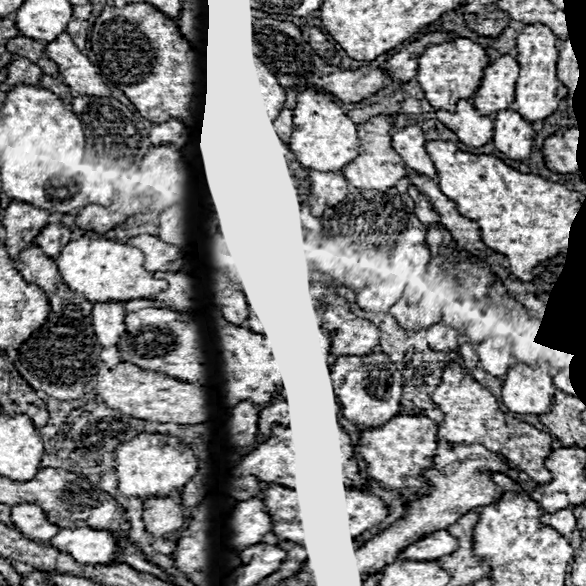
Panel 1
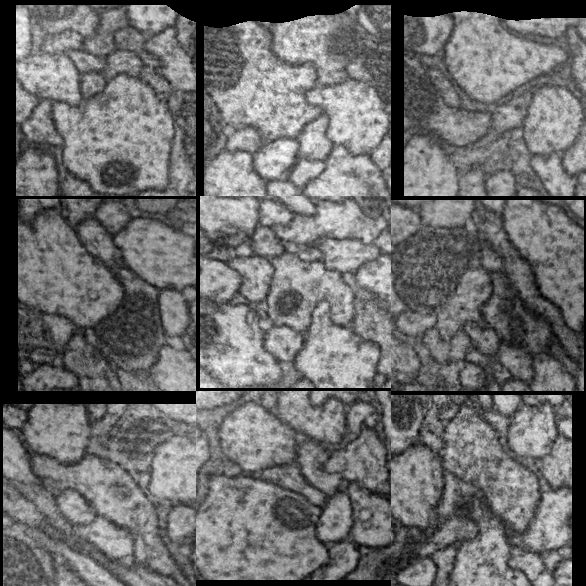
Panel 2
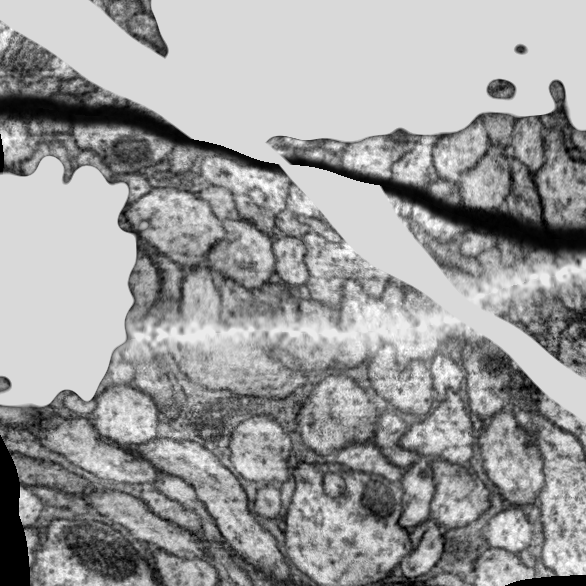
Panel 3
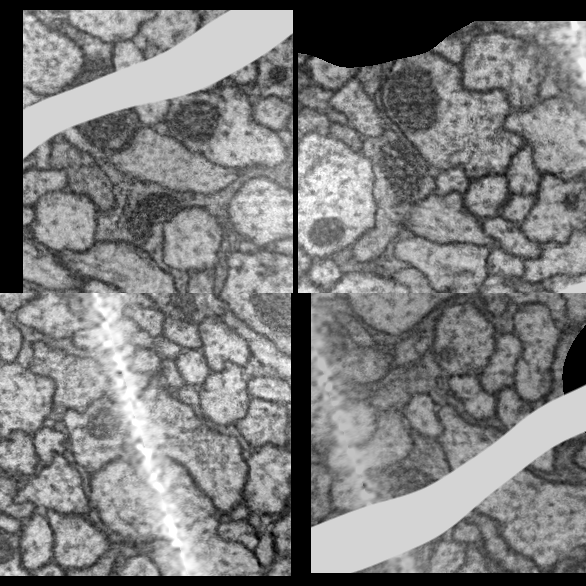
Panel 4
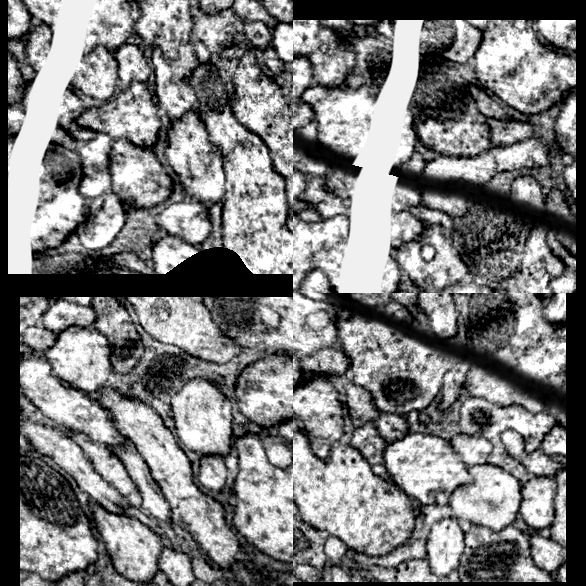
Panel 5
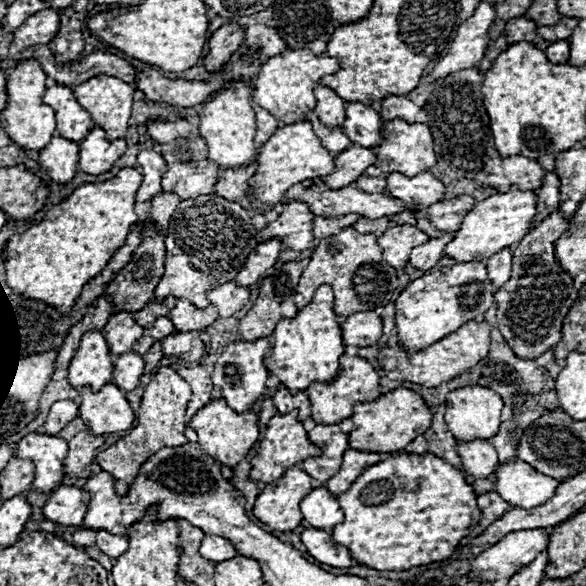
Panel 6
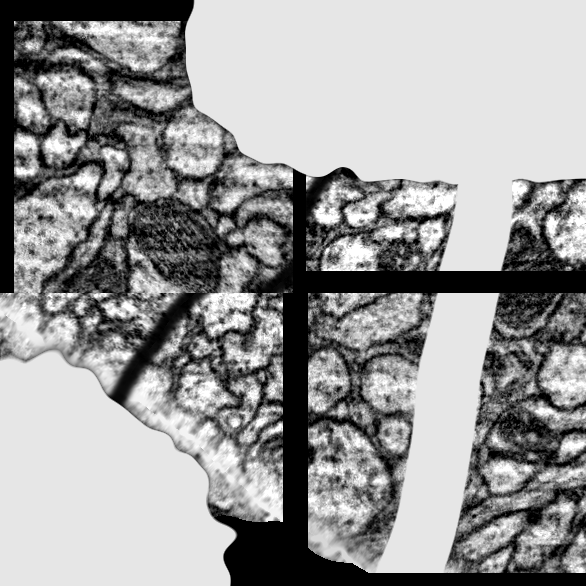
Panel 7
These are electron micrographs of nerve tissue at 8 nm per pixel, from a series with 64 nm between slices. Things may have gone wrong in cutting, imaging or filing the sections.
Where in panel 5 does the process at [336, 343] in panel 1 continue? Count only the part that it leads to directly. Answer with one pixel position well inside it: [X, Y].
[166, 21]

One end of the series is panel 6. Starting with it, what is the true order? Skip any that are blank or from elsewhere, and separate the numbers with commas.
6, 7, 1, 2, 4, 3, 5

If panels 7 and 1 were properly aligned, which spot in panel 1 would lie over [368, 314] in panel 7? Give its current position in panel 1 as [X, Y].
[177, 389]

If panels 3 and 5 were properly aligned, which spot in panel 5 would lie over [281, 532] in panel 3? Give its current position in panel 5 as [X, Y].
[225, 500]

